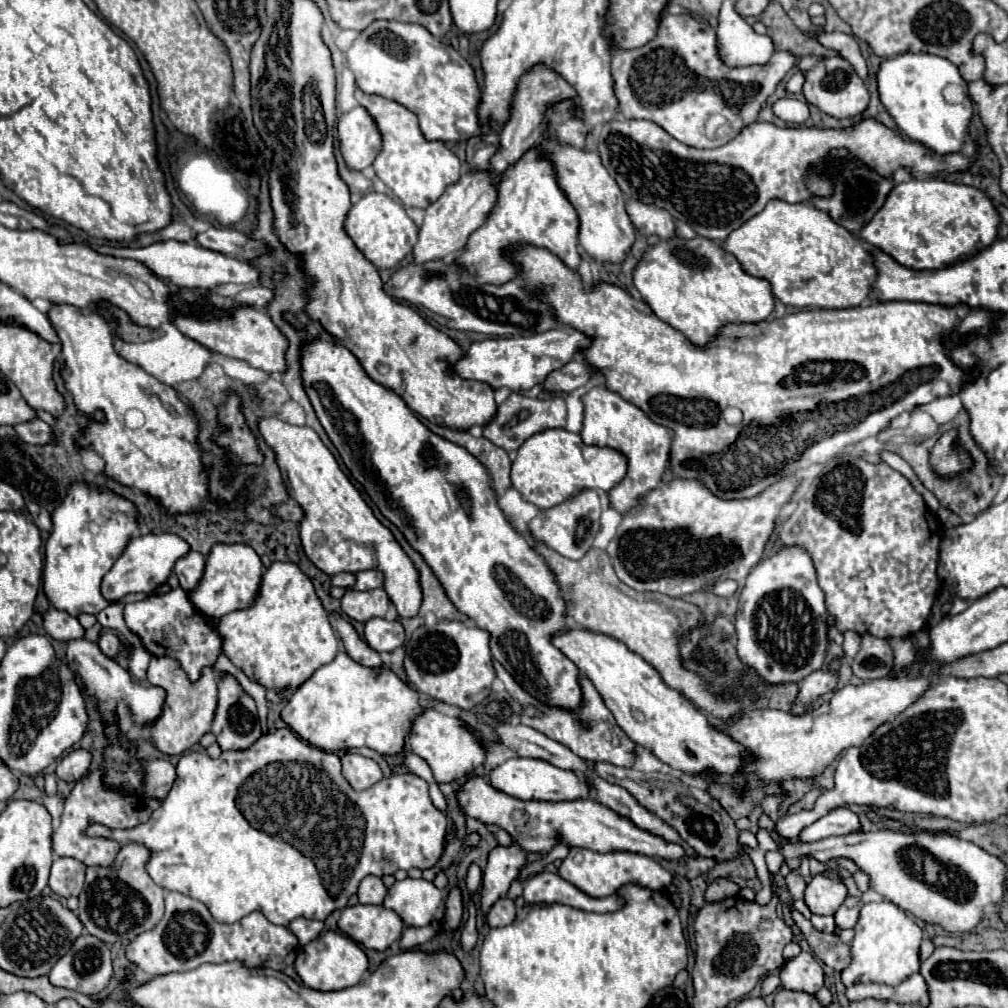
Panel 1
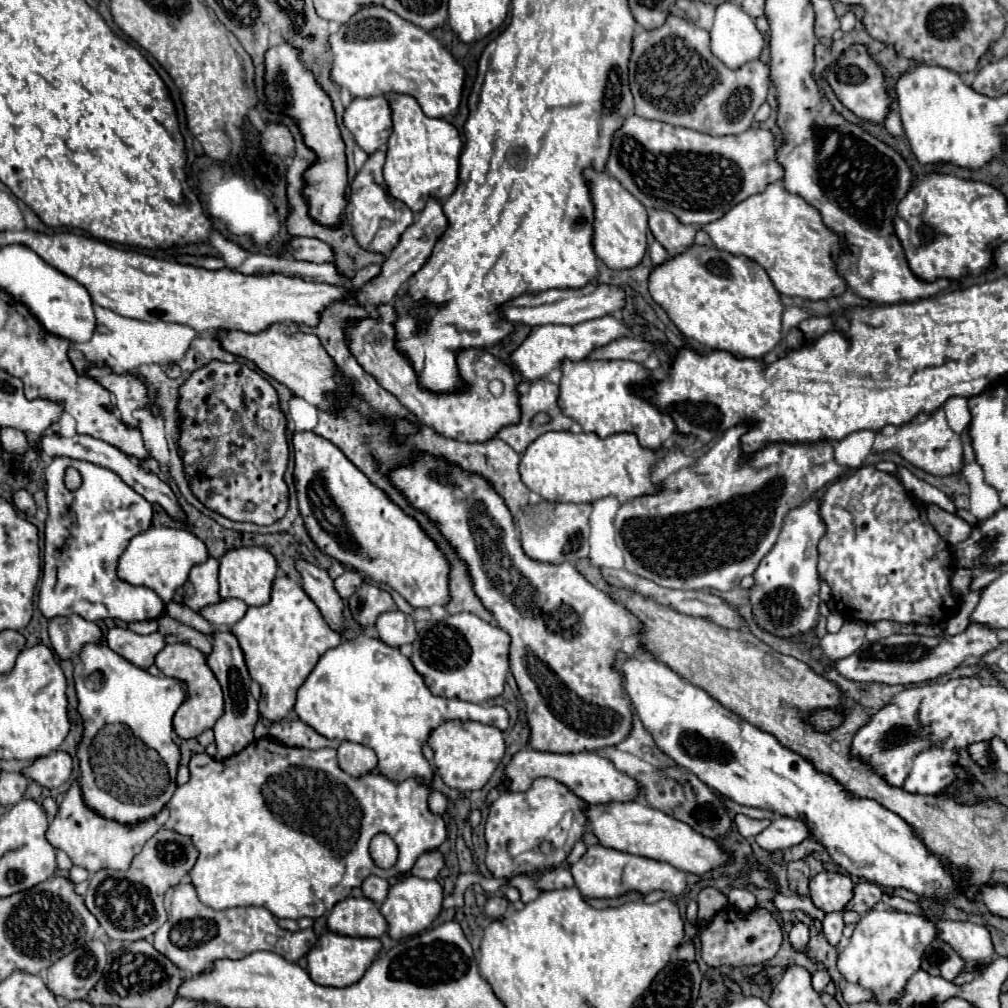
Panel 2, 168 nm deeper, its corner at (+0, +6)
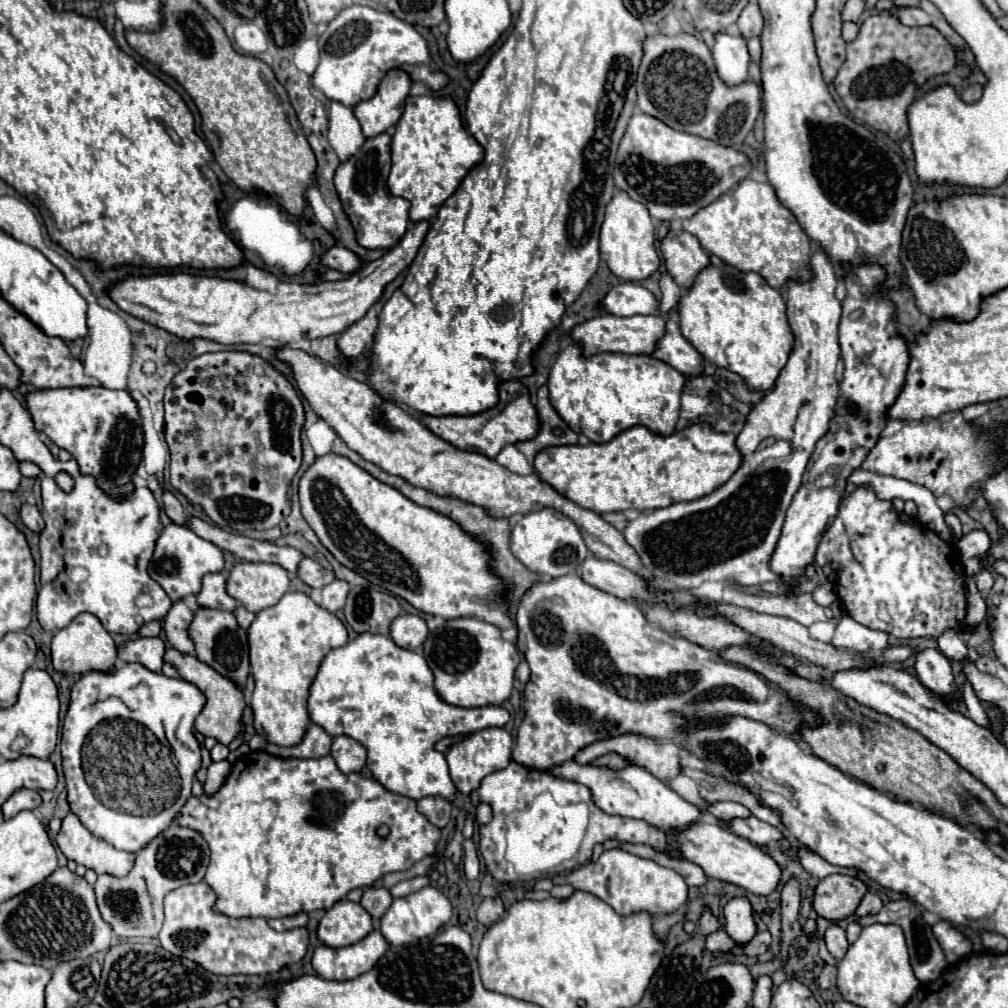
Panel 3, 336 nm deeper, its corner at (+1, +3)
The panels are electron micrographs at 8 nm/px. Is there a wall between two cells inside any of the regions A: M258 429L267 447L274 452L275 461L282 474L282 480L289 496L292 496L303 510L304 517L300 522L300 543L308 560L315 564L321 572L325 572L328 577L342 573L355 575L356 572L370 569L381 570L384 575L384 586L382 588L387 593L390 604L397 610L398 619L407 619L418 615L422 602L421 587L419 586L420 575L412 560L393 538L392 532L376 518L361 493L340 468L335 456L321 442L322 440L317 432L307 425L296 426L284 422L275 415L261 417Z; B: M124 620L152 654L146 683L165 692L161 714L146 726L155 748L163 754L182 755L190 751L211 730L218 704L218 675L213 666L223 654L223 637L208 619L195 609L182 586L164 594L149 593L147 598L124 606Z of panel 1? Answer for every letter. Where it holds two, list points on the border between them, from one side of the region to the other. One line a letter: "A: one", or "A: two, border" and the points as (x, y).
A: one
B: two, border (152, 656), (166, 655), (171, 657), (192, 682), (200, 676), (206, 667), (212, 669)

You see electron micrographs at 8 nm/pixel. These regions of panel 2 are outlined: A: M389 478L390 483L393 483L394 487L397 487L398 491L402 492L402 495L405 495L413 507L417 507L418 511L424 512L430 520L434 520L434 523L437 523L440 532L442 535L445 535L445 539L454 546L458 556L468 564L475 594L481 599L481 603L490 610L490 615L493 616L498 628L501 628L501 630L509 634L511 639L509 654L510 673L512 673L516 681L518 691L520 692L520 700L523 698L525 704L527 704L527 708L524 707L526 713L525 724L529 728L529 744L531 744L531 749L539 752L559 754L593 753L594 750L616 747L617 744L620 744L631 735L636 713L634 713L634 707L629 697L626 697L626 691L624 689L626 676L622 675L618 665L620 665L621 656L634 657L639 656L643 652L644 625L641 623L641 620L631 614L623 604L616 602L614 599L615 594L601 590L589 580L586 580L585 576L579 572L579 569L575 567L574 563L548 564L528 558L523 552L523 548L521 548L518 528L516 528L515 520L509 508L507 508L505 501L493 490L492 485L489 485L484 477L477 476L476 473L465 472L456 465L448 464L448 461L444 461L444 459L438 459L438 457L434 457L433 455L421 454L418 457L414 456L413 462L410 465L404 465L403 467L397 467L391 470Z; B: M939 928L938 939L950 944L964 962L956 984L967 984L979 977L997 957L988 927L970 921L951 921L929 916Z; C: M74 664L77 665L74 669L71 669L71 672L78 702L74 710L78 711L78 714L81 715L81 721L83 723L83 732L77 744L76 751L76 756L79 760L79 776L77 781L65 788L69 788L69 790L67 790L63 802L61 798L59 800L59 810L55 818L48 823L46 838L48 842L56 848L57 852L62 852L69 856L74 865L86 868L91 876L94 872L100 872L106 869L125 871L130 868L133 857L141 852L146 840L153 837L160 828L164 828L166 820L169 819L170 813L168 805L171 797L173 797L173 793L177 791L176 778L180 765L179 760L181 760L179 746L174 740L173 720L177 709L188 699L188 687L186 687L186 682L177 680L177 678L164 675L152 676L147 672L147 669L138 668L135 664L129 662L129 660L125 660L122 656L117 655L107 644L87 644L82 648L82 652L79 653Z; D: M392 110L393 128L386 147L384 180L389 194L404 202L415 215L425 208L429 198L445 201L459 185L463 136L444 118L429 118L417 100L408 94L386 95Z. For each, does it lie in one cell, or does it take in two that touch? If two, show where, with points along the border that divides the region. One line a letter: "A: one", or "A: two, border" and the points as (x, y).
A: one
B: one
C: two, border (77, 780), (80, 794), (89, 807), (121, 823), (132, 824), (148, 819), (167, 807)
D: one

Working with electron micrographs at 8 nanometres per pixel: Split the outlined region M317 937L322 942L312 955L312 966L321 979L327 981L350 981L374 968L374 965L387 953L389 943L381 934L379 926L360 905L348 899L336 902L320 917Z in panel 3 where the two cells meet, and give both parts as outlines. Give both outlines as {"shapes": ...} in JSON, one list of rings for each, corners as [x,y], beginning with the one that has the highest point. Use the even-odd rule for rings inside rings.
{"shapes":[[[[348,899],[336,902],[320,917],[317,937],[328,947],[346,947],[358,943],[377,923],[360,905]]],[[[376,925],[364,939],[346,947],[318,945],[312,955],[312,966],[321,979],[350,981],[374,968],[387,953],[389,943]]]]}

